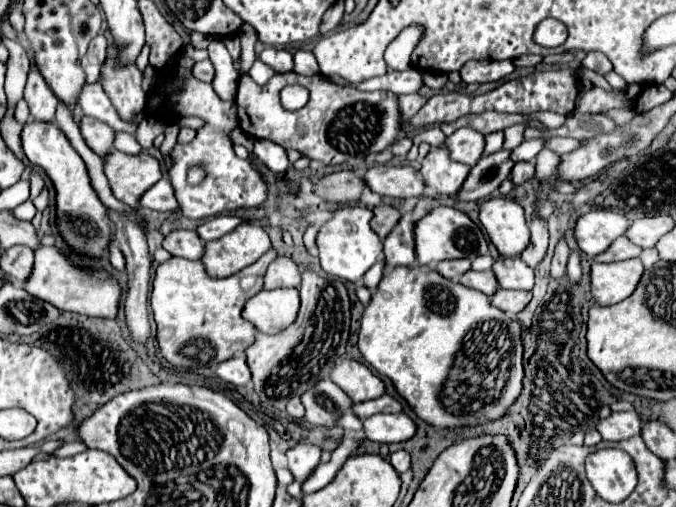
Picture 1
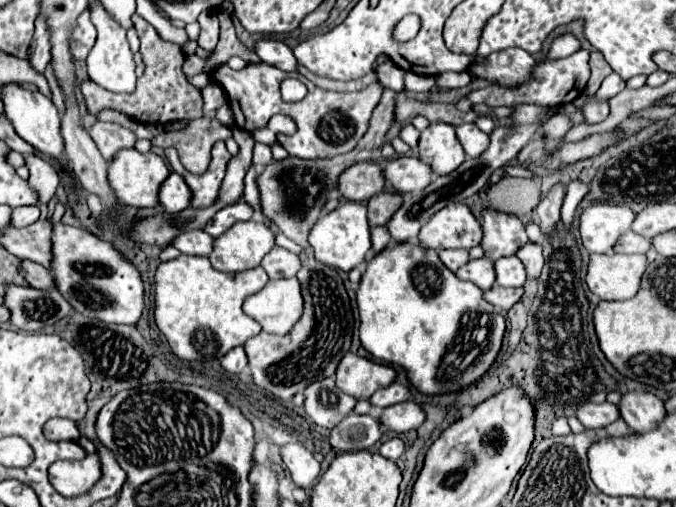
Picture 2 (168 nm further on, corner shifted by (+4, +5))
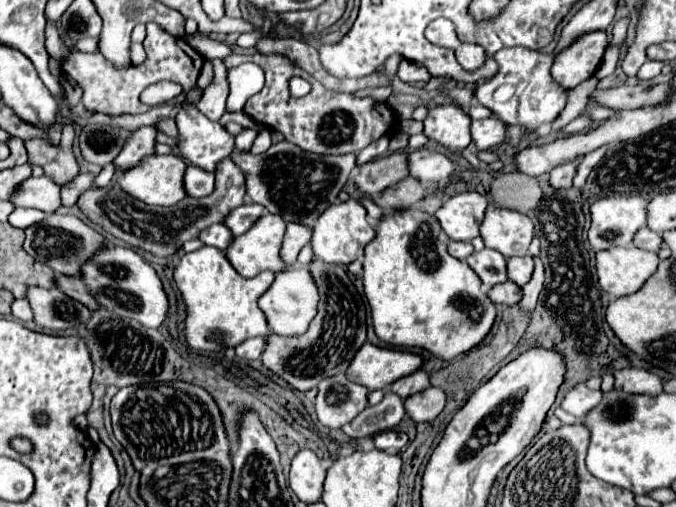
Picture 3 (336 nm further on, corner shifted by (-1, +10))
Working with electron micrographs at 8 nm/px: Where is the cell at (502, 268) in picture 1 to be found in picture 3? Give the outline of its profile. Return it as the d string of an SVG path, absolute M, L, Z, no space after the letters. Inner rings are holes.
M531 256L509 258L509 262L507 262L507 274L509 274L509 278L517 286L527 284L527 280L531 280L531 272L533 272L533 258Z

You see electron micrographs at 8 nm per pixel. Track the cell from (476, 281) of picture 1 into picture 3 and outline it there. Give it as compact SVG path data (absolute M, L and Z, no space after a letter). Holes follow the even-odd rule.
M483 248L481 252L473 252L467 258L467 264L475 270L475 274L481 278L483 286L487 286L487 288L507 280L507 268L505 268L507 260L501 252Z

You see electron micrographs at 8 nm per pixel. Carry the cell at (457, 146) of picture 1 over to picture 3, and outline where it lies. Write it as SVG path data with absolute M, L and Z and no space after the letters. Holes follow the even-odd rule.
M485 118L485 120L473 120L471 122L471 136L477 144L477 150L489 150L505 140L507 124L499 118Z

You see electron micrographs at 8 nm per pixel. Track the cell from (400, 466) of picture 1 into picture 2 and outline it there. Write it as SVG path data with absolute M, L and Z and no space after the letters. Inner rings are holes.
M394 437L390 441L386 441L382 447L380 447L380 455L390 459L390 461L398 461L404 453L404 441L400 437Z

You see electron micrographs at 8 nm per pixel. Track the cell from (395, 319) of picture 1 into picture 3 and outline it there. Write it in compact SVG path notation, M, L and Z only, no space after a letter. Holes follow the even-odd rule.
M417 208L395 210L377 222L375 232L375 240L365 248L363 284L377 336L391 346L421 346L441 360L453 360L477 346L493 326L495 306L481 290L481 280L469 264L449 256L449 238L439 228L435 216L419 212Z

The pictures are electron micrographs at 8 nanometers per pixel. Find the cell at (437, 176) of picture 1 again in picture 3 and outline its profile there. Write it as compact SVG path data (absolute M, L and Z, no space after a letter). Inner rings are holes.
M457 104L431 106L423 124L425 124L423 134L447 146L451 152L463 150L471 142L469 134L471 118Z

